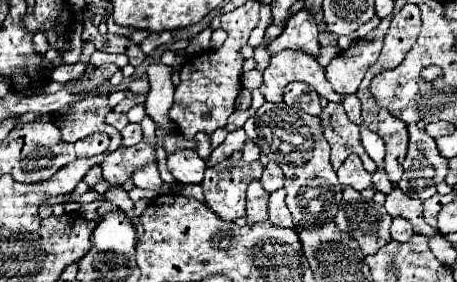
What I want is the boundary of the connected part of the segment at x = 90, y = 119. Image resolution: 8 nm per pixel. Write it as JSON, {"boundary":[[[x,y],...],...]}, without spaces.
{"boundary":[[[107,96],[85,97],[73,105],[65,105],[59,111],[53,111],[51,121],[53,125],[59,127],[61,137],[65,141],[79,141],[91,133],[103,131],[111,139],[109,151],[115,151],[121,145],[121,133],[105,123],[107,111],[109,111]]]}

